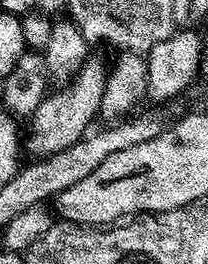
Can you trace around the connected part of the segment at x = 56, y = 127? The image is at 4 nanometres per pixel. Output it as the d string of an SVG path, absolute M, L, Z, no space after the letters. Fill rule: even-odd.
M89 56L75 71L68 82L73 81L65 89L58 90L56 94L53 92L51 95L45 95L42 103L38 103L38 107L30 115L32 135L28 141L36 155L49 157L52 153L78 143L86 136L90 129L88 124L95 119L96 113L98 115L101 112L109 70L107 64L104 66L102 58Z

